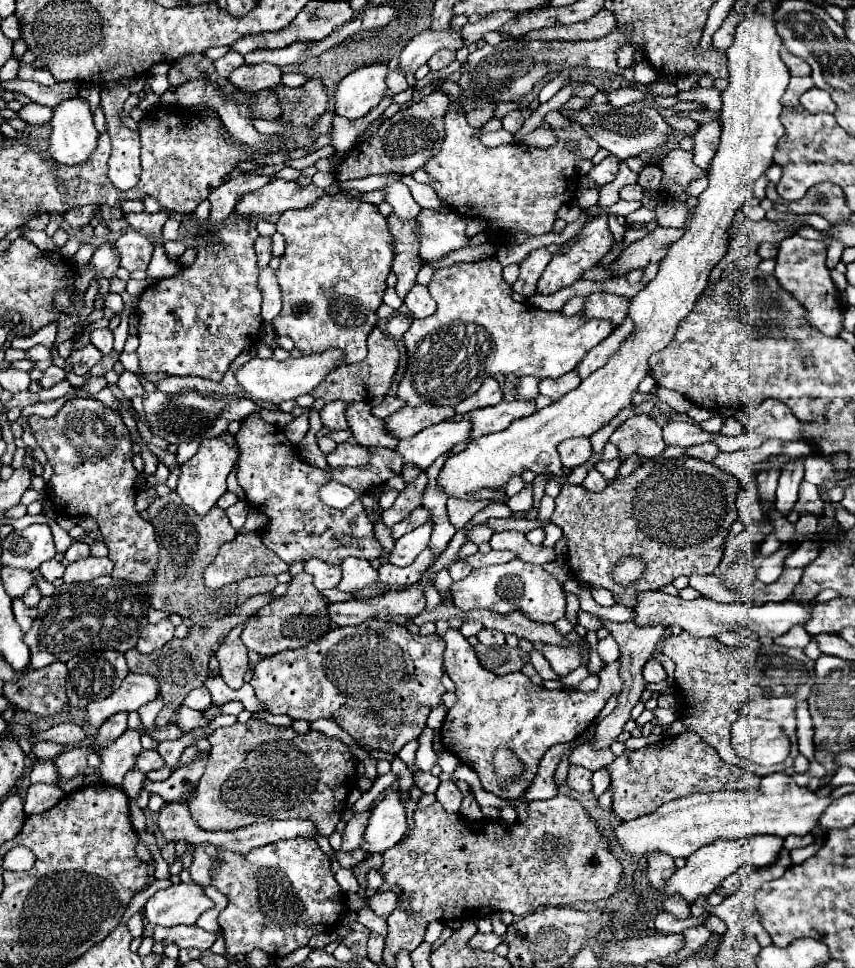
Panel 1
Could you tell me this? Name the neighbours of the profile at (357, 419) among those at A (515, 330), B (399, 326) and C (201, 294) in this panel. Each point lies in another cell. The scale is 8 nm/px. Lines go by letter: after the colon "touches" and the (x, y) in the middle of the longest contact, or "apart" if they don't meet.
A: apart
B: apart
C: apart

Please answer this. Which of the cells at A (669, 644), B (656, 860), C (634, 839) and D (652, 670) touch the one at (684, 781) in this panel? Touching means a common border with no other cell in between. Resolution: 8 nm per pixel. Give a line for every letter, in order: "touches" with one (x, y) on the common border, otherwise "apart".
A: touches (721, 757)
B: apart
C: touches (695, 793)
D: apart

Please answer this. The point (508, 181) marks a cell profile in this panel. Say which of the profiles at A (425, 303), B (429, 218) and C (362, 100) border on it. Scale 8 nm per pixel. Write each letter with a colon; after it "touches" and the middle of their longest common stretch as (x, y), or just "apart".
A: apart
B: touches (458, 213)
C: apart

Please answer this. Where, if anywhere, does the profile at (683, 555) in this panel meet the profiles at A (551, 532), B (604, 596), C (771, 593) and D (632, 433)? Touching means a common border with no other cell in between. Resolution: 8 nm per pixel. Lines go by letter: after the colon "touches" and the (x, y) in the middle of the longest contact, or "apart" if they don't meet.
A: touches (559, 527)
B: touches (605, 588)
C: apart
D: touches (653, 457)

